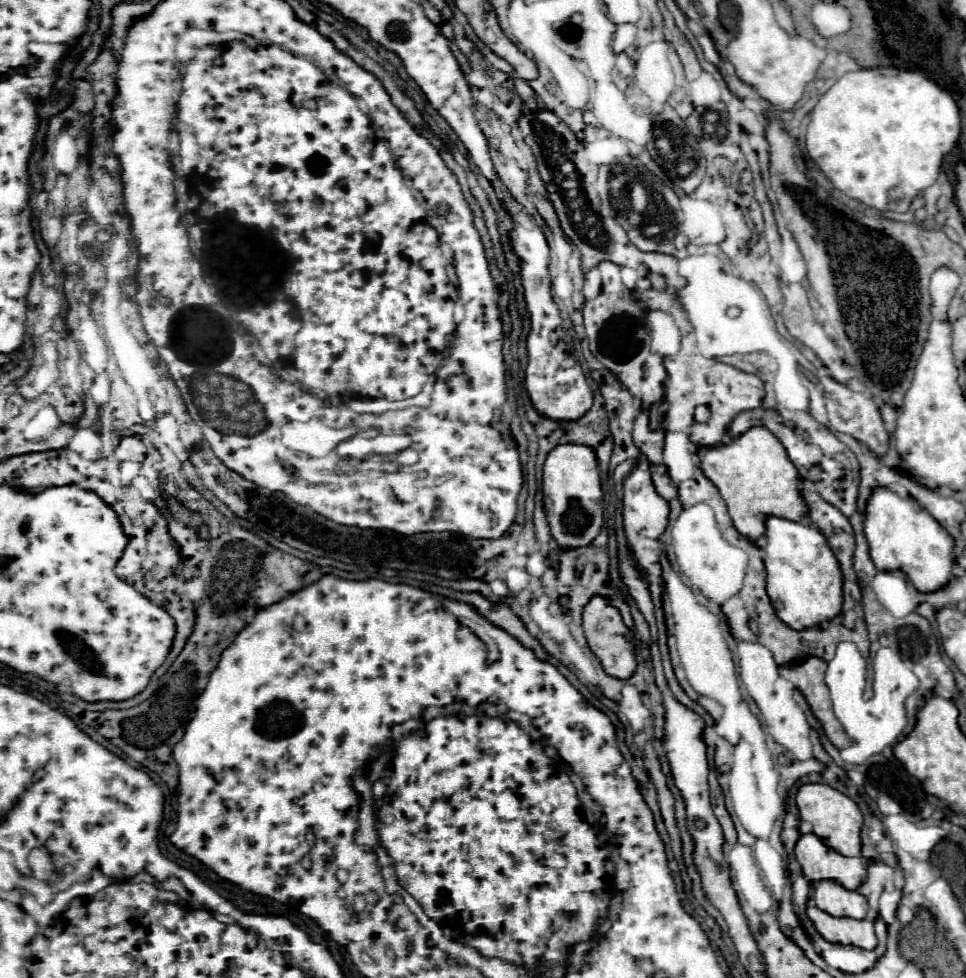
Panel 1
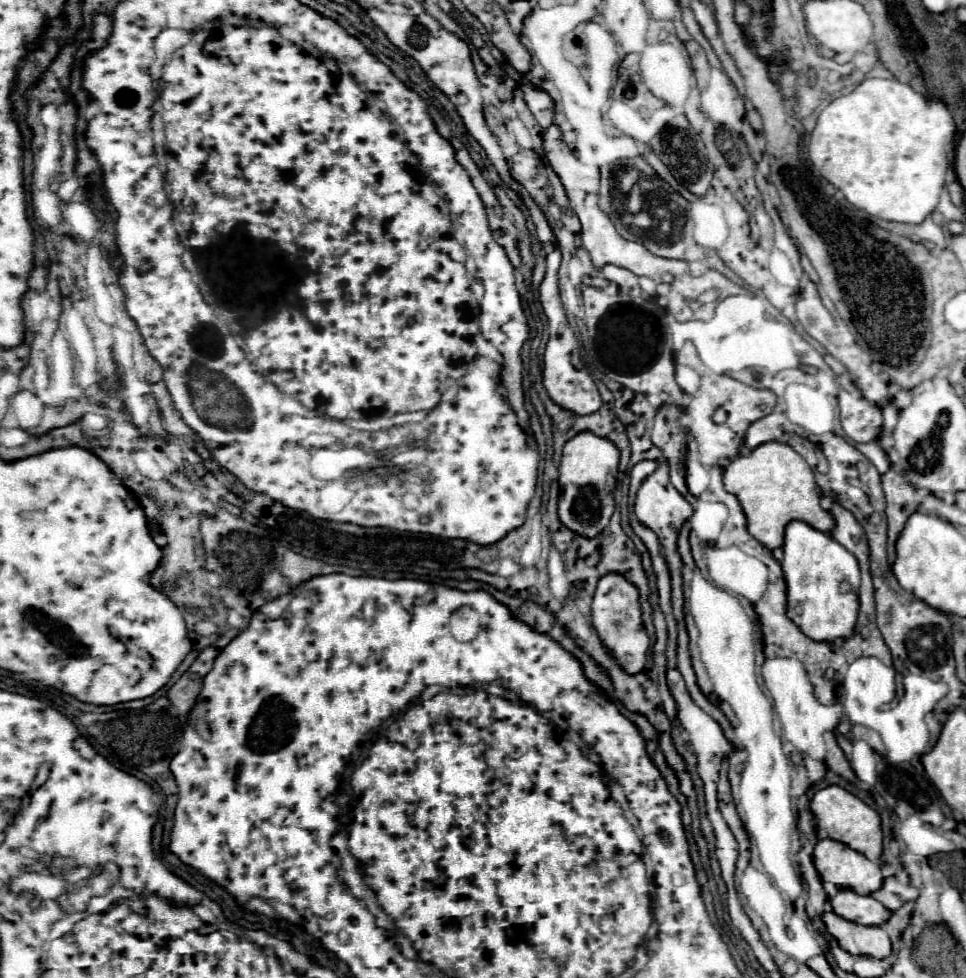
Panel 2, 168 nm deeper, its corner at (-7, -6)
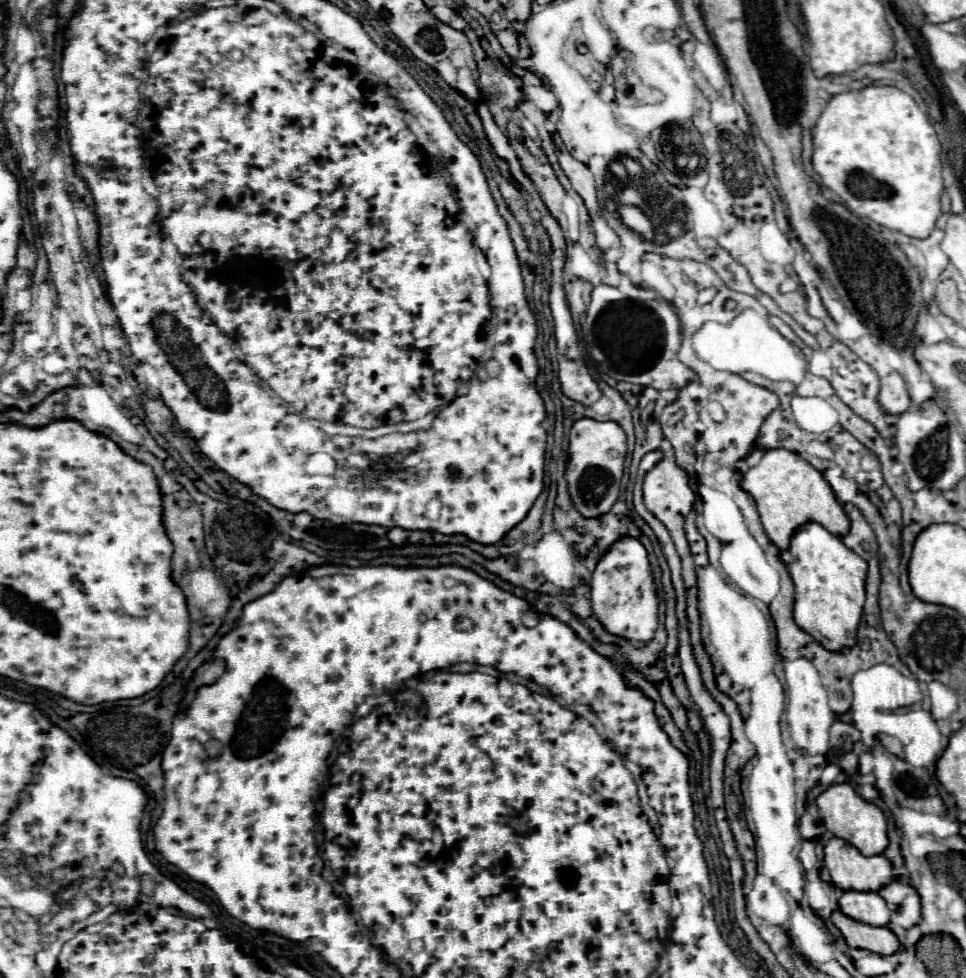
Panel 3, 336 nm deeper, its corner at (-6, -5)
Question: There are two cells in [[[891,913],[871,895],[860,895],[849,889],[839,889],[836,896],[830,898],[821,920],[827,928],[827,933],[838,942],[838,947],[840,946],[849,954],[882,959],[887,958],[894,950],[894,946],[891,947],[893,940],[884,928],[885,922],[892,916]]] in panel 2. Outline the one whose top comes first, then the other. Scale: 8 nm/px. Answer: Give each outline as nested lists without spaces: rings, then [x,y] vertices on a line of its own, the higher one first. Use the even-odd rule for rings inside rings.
[[[839,889],[836,896],[830,898],[828,907],[836,916],[860,925],[884,926],[892,916],[892,912],[871,895],[856,894],[849,889]]]
[[[829,907],[825,908],[821,920],[827,928],[838,947],[849,954],[871,956],[873,958],[887,958],[894,946],[891,947],[892,939],[884,926],[860,925],[845,920],[842,916],[836,916]]]

